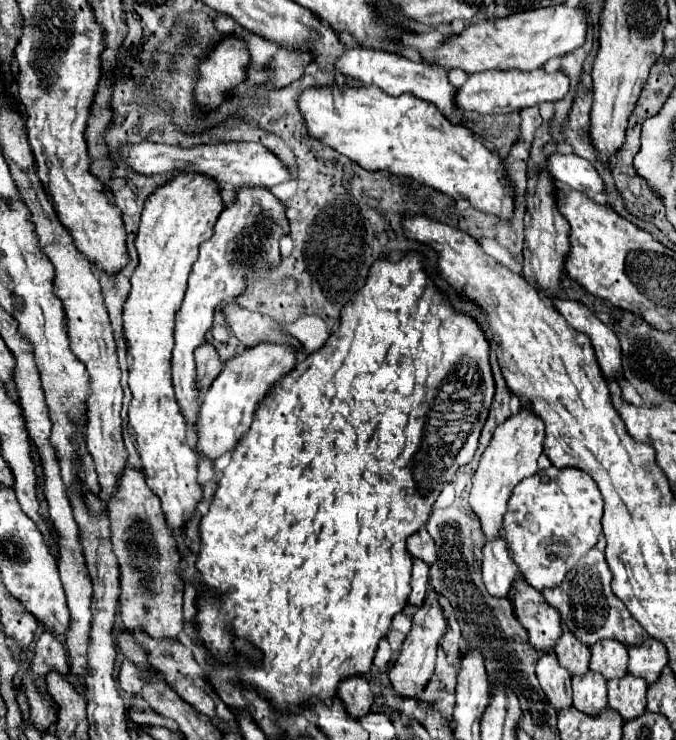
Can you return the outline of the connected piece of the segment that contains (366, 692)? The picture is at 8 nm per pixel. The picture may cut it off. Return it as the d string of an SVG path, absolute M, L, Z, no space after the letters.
M349 675L347 679L343 679L339 683L337 693L343 699L343 703L349 707L349 711L353 711L353 715L361 717L361 715L367 715L371 711L373 695L371 695L367 677L363 677L363 675Z

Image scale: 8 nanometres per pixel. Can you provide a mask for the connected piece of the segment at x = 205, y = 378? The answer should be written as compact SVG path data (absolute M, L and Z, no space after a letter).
M203 341L195 349L195 361L197 361L197 379L199 379L201 389L203 389L203 387L213 383L213 379L221 373L223 365L221 365L217 349L211 341Z

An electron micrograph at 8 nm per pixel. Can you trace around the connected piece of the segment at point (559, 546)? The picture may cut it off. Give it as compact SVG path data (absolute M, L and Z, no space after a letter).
M555 467L539 469L535 475L523 479L515 489L507 503L507 513L503 521L503 535L513 551L513 559L525 579L537 591L545 587L555 587L565 579L567 571L573 569L577 559L585 555L591 547L597 545L597 537L601 533L601 515L603 515L603 499L595 485L595 481L577 467Z

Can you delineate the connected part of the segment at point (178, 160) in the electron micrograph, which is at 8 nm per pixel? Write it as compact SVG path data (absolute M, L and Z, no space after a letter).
M215 141L207 145L195 145L191 149L157 145L157 143L137 143L137 145L125 145L123 157L127 159L129 167L135 173L145 173L145 175L157 175L157 173L171 175L175 171L195 171L217 179L221 185L233 185L233 187L241 187L245 183L275 187L279 183L291 181L291 169L261 143Z

